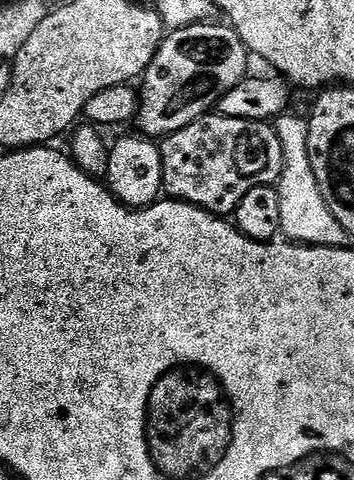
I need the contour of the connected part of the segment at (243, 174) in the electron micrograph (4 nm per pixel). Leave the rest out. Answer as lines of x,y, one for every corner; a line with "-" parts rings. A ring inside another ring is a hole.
220,114
200,116
183,130
173,132
160,141
164,191
172,199
182,200
184,204
193,204
213,216
232,217
247,193
264,181
261,180
265,176
264,170
253,164
253,151
256,148
265,148
269,143
272,145
274,140
274,129
260,120
240,120

